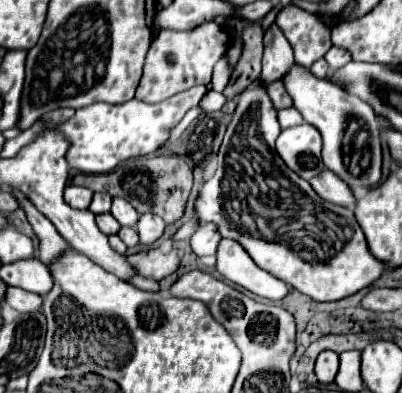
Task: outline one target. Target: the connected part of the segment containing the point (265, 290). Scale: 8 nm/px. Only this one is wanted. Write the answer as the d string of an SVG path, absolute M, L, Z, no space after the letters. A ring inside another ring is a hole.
M221 240L217 248L217 270L231 282L247 288L249 292L269 298L269 300L283 300L289 294L289 286L271 276L269 272L261 270L251 256L231 240Z

